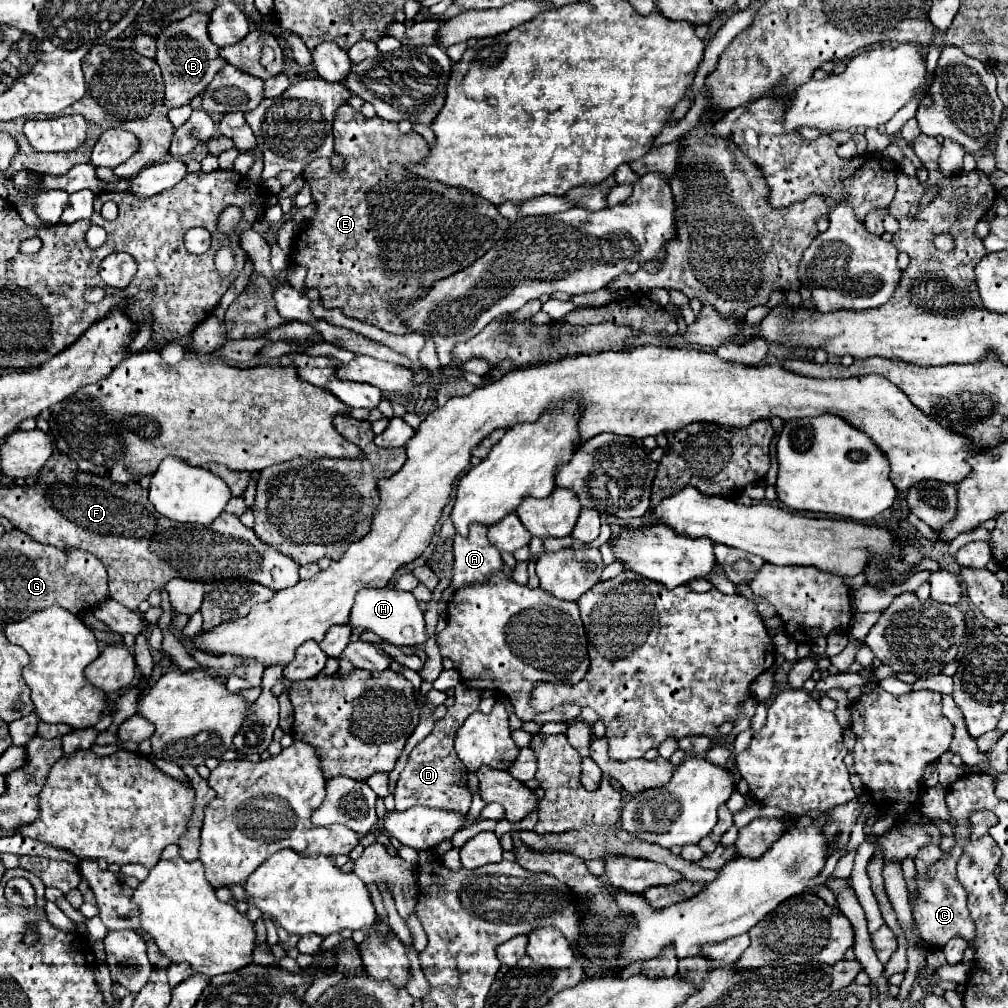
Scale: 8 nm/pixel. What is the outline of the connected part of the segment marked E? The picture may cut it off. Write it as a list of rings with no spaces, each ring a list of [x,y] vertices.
[[[342,104],[336,110],[334,152],[344,156],[344,172],[332,172],[330,158],[316,158],[302,172],[318,210],[306,228],[296,234],[290,262],[308,268],[304,284],[306,288],[320,290],[326,308],[340,308],[346,316],[378,326],[390,334],[406,334],[406,326],[388,312],[388,302],[400,298],[416,300],[426,294],[434,280],[446,278],[482,258],[508,228],[508,218],[504,218],[492,202],[466,188],[452,188],[408,172],[408,166],[428,158],[430,146],[426,140],[418,132],[402,134],[398,124],[380,120],[378,116],[364,118],[350,104]]]

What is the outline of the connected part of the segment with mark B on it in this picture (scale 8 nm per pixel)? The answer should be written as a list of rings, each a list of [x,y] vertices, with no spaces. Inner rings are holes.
[[[192,12],[192,16],[186,16],[184,20],[178,20],[176,24],[164,26],[164,30],[160,30],[160,34],[154,38],[156,62],[162,70],[162,78],[166,86],[164,104],[168,108],[190,104],[194,96],[204,92],[204,88],[208,86],[208,82],[212,82],[216,72],[220,72],[220,68],[228,64],[220,56],[220,48],[216,48],[216,44],[212,44],[208,36],[208,20],[210,20],[210,14]]]

